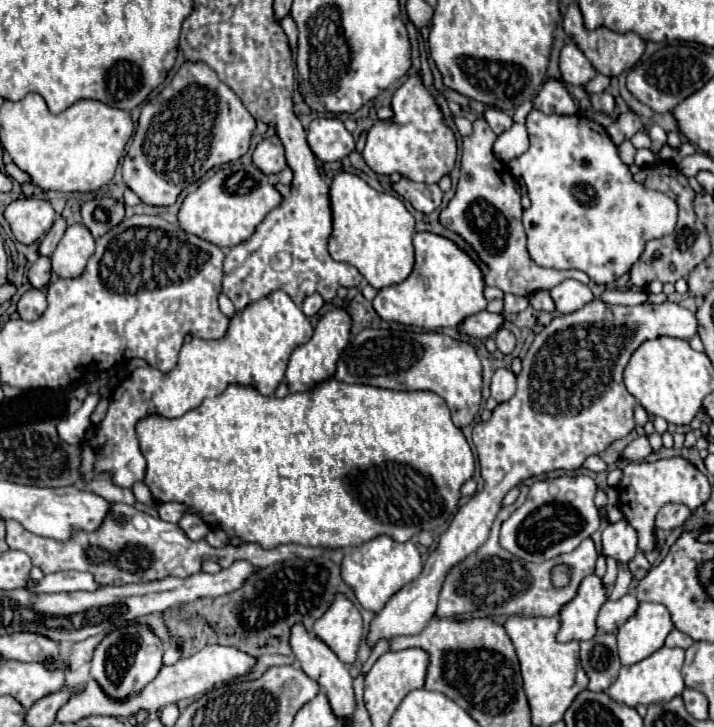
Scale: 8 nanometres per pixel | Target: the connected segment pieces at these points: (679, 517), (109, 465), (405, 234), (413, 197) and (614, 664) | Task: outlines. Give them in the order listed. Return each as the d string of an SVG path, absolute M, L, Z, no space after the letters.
M664 504L656 516L656 526L674 530L678 526L684 526L684 522L690 518L690 514L692 514L692 510L684 504Z
M274 290L268 296L248 304L244 310L234 312L226 336L220 340L192 338L184 342L178 364L170 372L160 372L152 366L136 368L120 384L112 398L106 418L96 430L96 436L82 444L82 476L84 482L92 480L98 472L112 472L114 484L132 488L134 482L144 478L146 460L138 450L136 422L148 414L162 414L178 418L200 406L204 398L218 396L228 384L252 384L262 394L272 396L282 382L292 350L312 338L312 324L304 312L292 302L284 290Z
M342 172L330 184L330 210L332 210L332 234L328 238L328 250L334 260L348 262L354 268L358 268L358 272L376 290L392 286L392 284L400 284L402 280L408 278L414 266L412 236L416 230L414 230L414 216L406 210L400 198L386 192L376 192L360 176Z
M402 178L400 182L392 184L392 188L396 194L408 200L418 212L424 212L424 214L430 214L442 202L442 190L438 188L438 184L420 184L420 182Z
M596 634L592 640L580 642L580 664L590 678L588 688L592 692L604 692L610 688L620 670L616 636Z

